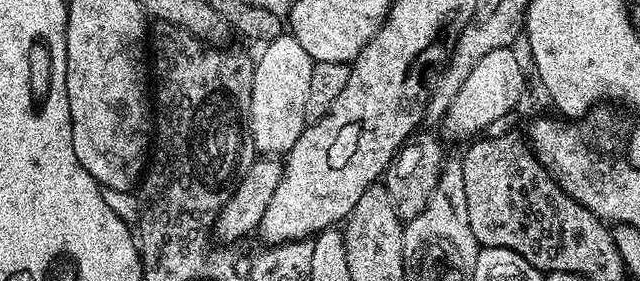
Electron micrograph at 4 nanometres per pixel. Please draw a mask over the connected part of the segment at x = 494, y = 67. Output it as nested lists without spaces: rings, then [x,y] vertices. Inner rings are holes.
[[[511,48],[493,50],[493,54],[485,54],[485,58],[478,60],[473,70],[469,70],[469,78],[465,78],[465,84],[457,90],[441,120],[449,135],[474,137],[503,114],[519,108],[519,99],[523,96],[523,68],[513,53]]]

